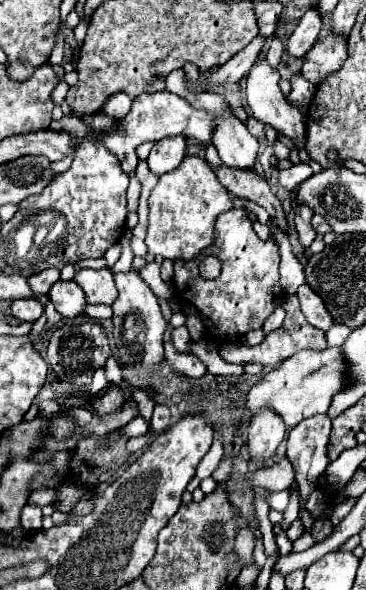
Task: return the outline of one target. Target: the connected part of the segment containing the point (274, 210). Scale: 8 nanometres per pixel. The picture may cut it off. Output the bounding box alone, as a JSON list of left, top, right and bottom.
[212,164,287,230]

